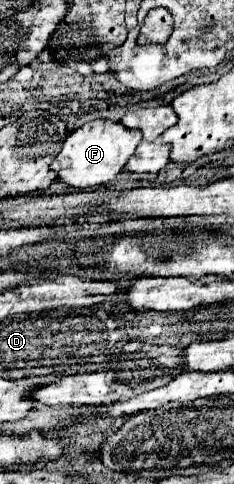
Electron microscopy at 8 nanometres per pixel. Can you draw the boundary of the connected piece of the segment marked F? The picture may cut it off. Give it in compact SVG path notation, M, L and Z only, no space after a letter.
M91 120L65 138L63 148L53 160L51 168L57 172L59 180L65 186L71 186L75 190L105 186L123 170L125 162L133 156L139 142L141 132L127 130L123 124L111 120Z

